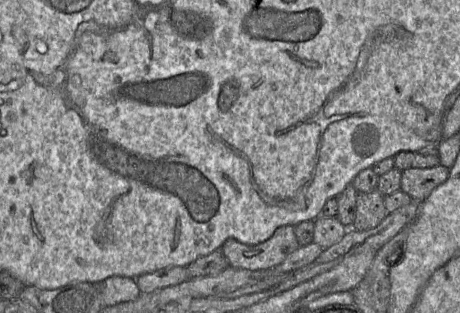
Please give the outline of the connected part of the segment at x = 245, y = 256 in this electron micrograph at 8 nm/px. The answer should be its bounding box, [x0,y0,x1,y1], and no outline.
[220,225,299,271]

